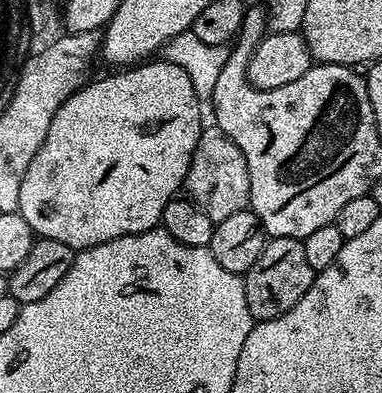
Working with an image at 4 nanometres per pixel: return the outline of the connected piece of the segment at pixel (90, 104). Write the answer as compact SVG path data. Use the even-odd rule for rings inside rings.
M154 58L149 62L139 62L111 72L114 73L104 77L103 80L91 79L83 84L78 91L73 92L62 103L60 110L56 110L56 114L52 118L52 126L48 126L48 138L44 138L44 146L40 146L40 150L36 150L36 158L32 158L32 166L28 166L28 174L24 174L24 183L20 186L18 212L24 218L24 222L28 222L28 226L32 226L35 237L64 242L64 246L81 250L104 242L112 242L121 236L146 232L149 228L159 227L164 206L168 206L168 202L179 195L180 189L186 183L186 175L189 172L194 151L204 129L203 105L200 103L198 95L192 90L192 78L188 78L188 74L184 74L184 70L180 66L161 58Z

